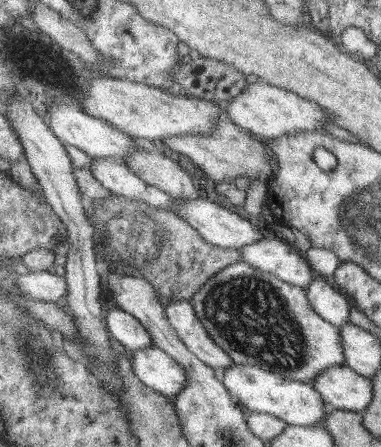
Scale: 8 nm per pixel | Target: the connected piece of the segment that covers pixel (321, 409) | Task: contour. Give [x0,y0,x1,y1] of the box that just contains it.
[220,364,330,426]

